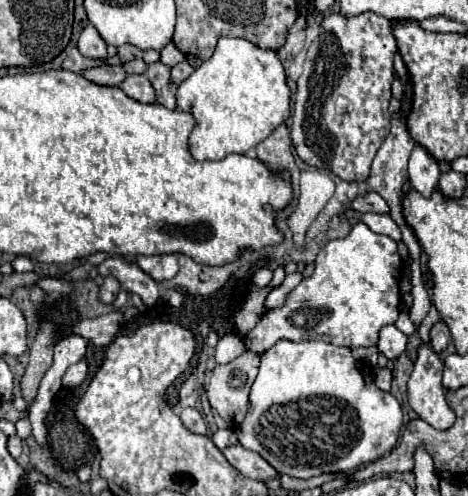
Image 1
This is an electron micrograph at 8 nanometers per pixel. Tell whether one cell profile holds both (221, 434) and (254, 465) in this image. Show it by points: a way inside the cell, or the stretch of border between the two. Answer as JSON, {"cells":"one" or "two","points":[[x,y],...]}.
{"cells":"two","points":[[222,450],[226,449],[226,447],[231,447],[239,444]]}

